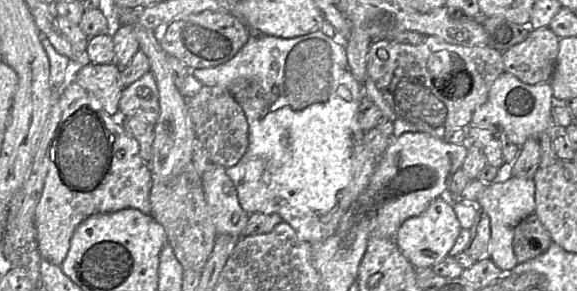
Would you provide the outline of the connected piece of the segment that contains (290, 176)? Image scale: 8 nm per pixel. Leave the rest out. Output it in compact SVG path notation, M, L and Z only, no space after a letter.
M321 31L290 39L277 38L265 34L249 35L245 45L231 60L212 68L193 69L190 72L203 85L210 87L221 87L229 90L229 86L237 79L246 79L250 83L249 98L244 103L239 104L248 123L249 145L241 160L235 166L226 168L226 174L236 188L242 209L248 214L279 215L282 221L294 229L298 237L309 244L321 242L333 235L343 216L368 185L379 158L374 156L364 145L365 132L357 121L358 108L364 97L364 87L363 83L358 82L352 75L347 61L345 46L334 42L332 38L329 38Z

